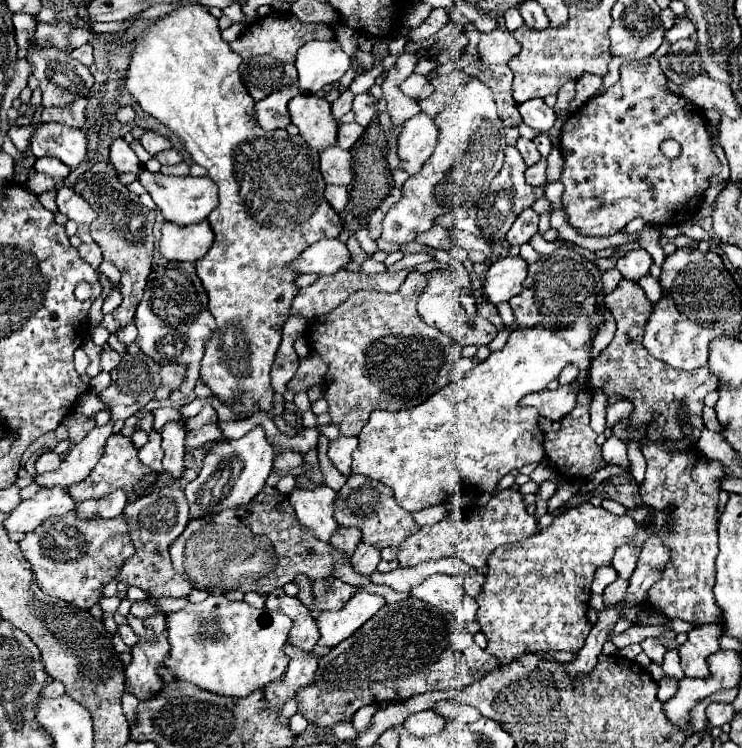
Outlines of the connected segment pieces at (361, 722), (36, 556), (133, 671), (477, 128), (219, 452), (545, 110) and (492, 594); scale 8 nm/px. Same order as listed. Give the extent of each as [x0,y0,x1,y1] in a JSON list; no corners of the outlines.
[[351,704,379,732],[19,510,135,610],[125,596,169,700],[383,78,505,244],[185,426,275,518],[519,98,555,130],[475,502,647,664]]

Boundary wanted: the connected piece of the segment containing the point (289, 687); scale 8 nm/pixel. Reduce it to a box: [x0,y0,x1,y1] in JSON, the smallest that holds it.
[265,644,319,706]

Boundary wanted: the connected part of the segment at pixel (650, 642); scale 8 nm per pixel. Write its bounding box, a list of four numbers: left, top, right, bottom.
[641,638,665,662]

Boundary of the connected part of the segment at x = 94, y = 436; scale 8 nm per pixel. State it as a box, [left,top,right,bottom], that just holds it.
[35,420,115,488]

